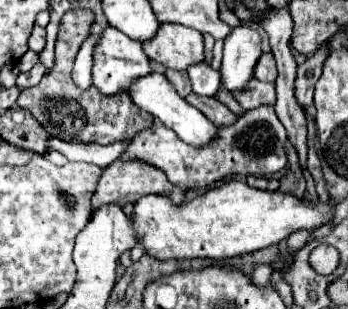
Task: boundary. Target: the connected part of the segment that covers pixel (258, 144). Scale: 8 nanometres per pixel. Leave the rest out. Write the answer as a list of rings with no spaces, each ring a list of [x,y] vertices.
[[[260,105],[256,109],[250,109],[242,113],[232,125],[218,127],[218,135],[208,143],[200,147],[186,145],[172,129],[166,129],[164,125],[152,125],[150,129],[144,129],[138,133],[128,151],[120,159],[142,159],[150,165],[156,165],[162,169],[168,179],[184,189],[192,187],[208,187],[210,183],[224,179],[228,175],[272,175],[286,167],[286,129],[282,127],[278,115],[274,113],[274,105]]]

